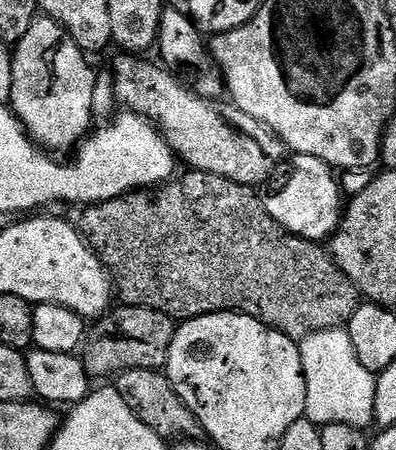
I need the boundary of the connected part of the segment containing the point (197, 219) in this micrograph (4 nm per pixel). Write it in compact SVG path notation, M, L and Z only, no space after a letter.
M185 171L181 181L177 180L170 180L156 191L134 191L125 194L124 197L100 201L98 205L88 206L82 212L85 214L82 215L81 221L79 220L79 232L108 269L109 276L113 279L116 296L120 300L122 297L125 300L122 302L126 306L135 309L154 309L160 313L166 313L177 323L212 313L246 313L267 327L294 339L304 339L310 337L312 333L318 333L324 329L340 329L348 326L351 315L355 315L357 306L363 301L355 283L351 283L351 279L347 279L347 275L343 275L341 268L333 262L332 257L318 242L297 237L294 233L286 231L279 223L275 223L275 219L271 219L264 200L254 186L240 185L226 177L196 171Z

